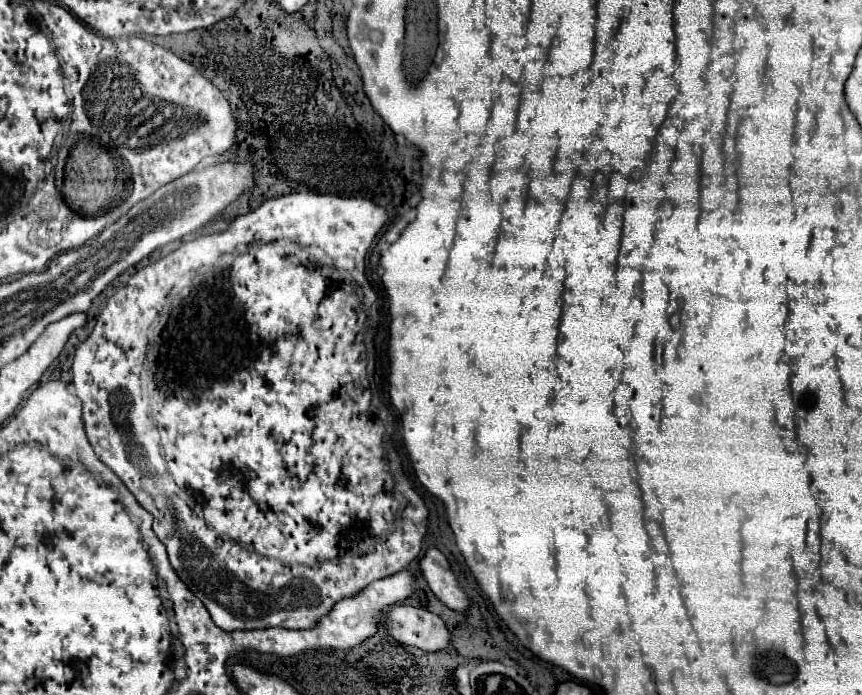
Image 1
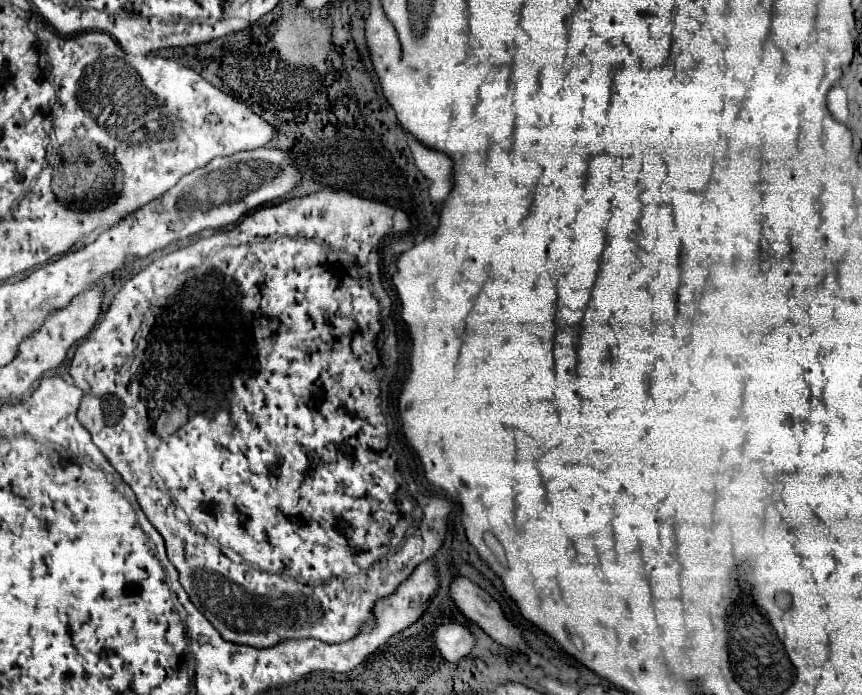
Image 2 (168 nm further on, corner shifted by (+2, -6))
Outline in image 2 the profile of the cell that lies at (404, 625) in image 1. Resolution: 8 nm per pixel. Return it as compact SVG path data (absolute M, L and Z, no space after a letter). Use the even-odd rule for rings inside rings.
M448 622L444 626L438 626L432 636L434 636L436 648L448 662L458 662L466 658L476 644L474 632L460 622Z

